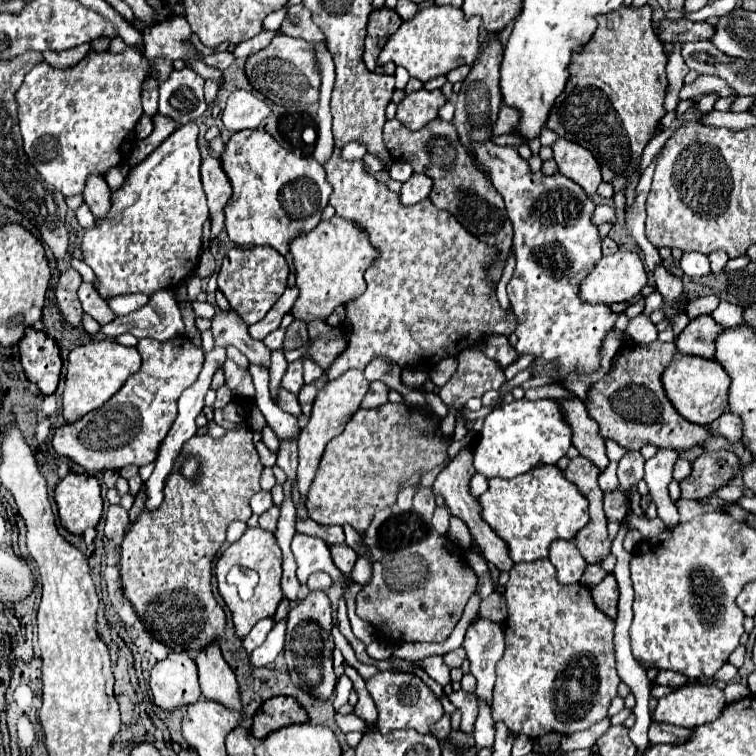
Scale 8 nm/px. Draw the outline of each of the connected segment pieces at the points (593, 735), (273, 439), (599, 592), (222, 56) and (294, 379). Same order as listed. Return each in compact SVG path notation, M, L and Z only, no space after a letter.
M607 716L602 723L596 723L592 729L580 731L580 733L572 733L572 735L564 735L560 749L562 751L574 751L574 749L586 749L592 747L596 743L596 739L611 726L610 717Z
M269 425L264 427L264 431L262 431L262 441L264 444L274 453L277 453L279 450L279 440L272 432L272 429Z
M608 573L600 585L592 587L592 595L594 595L594 601L598 603L598 607L614 619L618 613L618 609L616 609L616 605L618 605L618 581L614 579L612 573Z
M224 51L224 53L216 53L216 55L208 55L208 57L206 57L206 63L214 65L214 67L220 67L220 69L224 71L228 65L234 63L234 59L236 59L236 57L234 57L230 51Z
M298 359L298 361L294 361L294 363L288 365L286 375L282 377L282 387L288 389L290 393L296 393L296 395L298 395L300 389L302 389L302 385L304 385L304 377L302 377L302 361Z

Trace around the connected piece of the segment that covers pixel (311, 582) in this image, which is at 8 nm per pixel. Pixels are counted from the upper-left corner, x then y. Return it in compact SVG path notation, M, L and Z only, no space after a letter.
M314 573L314 575L310 575L306 585L310 591L328 591L328 587L332 585L332 579L326 573Z

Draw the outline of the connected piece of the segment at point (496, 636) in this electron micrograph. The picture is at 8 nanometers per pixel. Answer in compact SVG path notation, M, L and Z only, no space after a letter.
M476 619L464 639L464 649L470 659L470 673L476 677L476 697L492 707L494 667L504 653L504 625L490 619Z

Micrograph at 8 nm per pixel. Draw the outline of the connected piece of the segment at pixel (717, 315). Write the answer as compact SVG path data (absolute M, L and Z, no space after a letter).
M722 301L722 303L712 311L712 317L714 317L714 321L720 323L722 327L734 327L734 325L744 323L744 319L742 319L742 307L736 307L736 305L726 303L726 301Z

